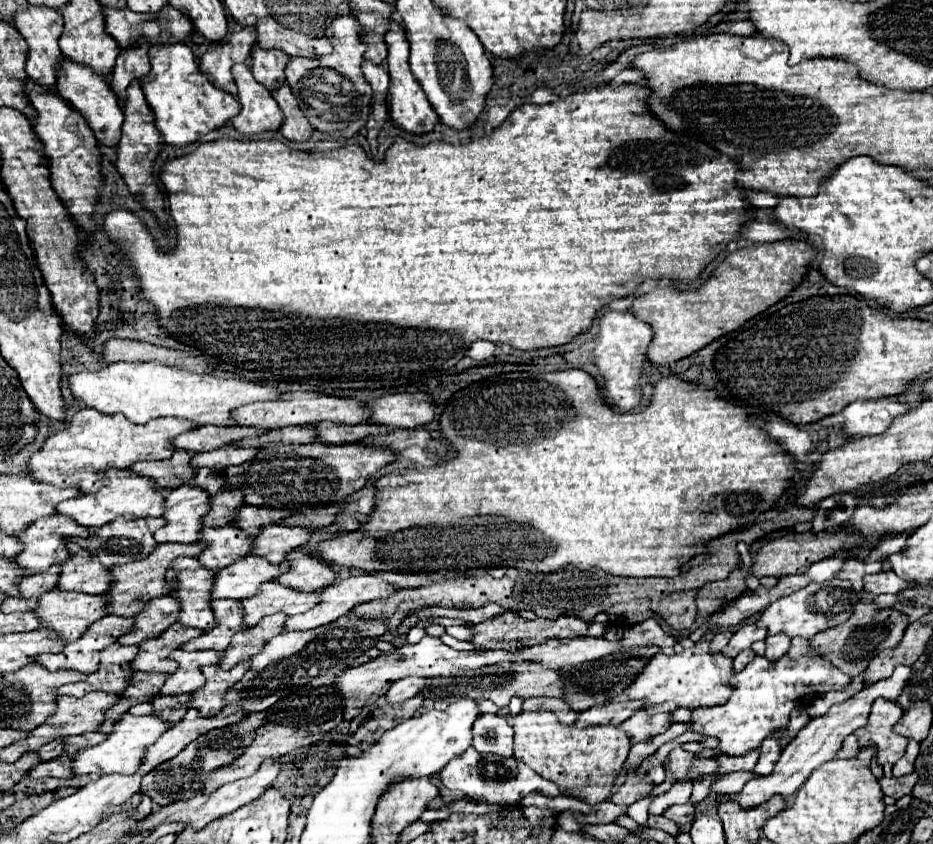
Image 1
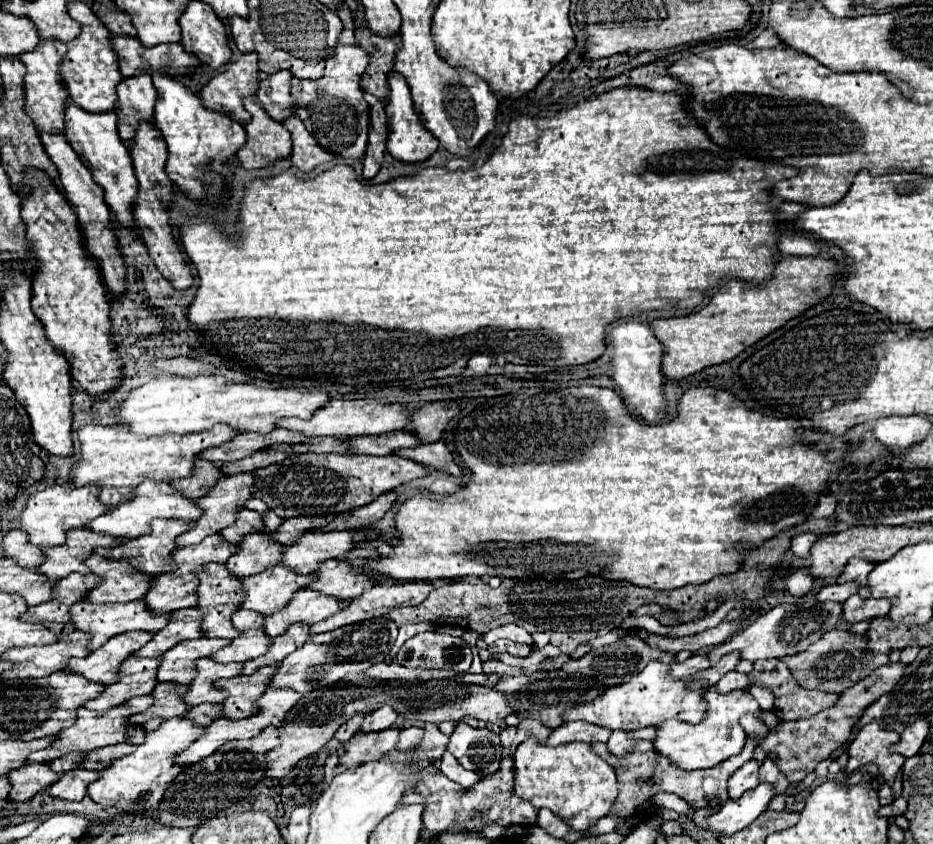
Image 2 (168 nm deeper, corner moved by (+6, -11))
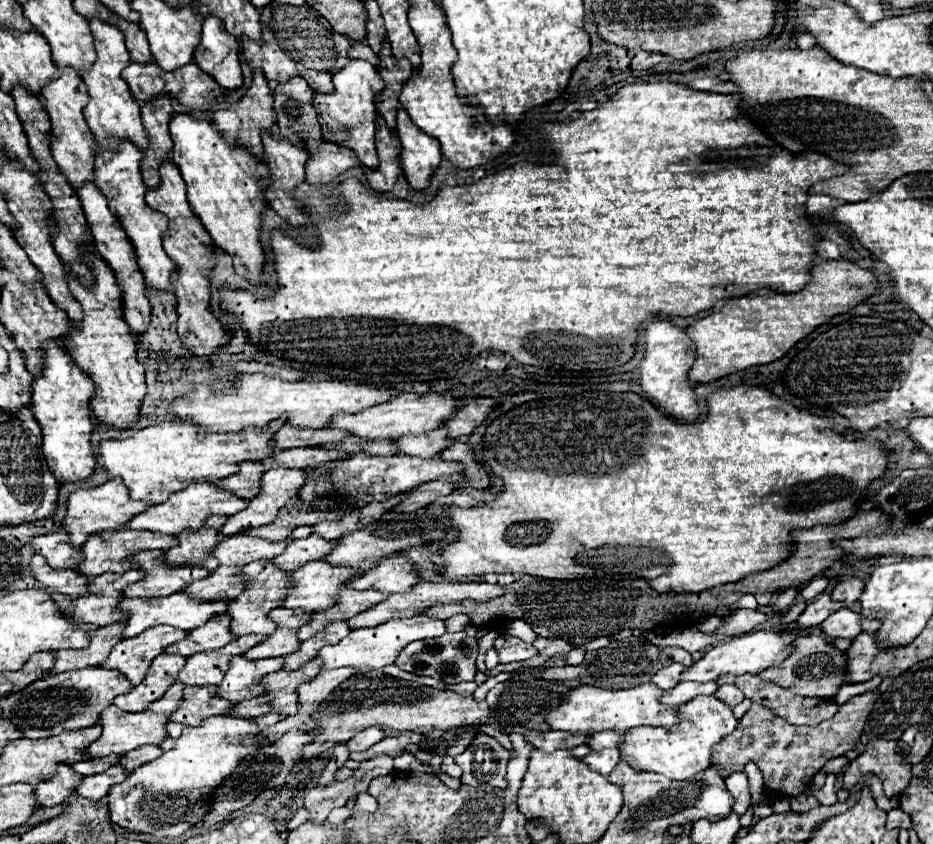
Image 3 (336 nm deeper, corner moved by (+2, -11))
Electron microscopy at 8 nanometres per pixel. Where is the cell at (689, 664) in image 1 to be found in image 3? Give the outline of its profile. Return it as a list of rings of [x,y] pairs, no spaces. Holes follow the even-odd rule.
[[[645,683],[633,689],[621,689],[621,691],[609,691],[609,689],[597,689],[593,685],[579,685],[575,689],[571,689],[569,693],[565,693],[561,697],[561,703],[557,705],[557,709],[553,709],[553,713],[549,713],[549,717],[545,717],[549,721],[549,727],[553,731],[569,731],[575,735],[593,735],[597,731],[627,731],[631,727],[639,727],[639,725],[649,725],[649,727],[657,727],[657,725],[675,725],[679,721],[677,713],[673,707],[663,705],[661,699],[663,691],[657,689],[653,683]]]

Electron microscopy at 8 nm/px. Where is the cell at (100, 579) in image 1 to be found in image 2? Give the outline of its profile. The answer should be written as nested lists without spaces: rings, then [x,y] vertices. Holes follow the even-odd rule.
[[[111,561],[111,571],[99,579],[97,587],[85,593],[85,599],[93,603],[129,603],[143,599],[149,589],[149,575],[131,569],[124,561]]]

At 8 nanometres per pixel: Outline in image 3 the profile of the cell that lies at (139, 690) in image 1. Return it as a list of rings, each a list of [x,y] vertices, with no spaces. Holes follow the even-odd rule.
[[[185,687],[185,701],[179,711],[171,715],[171,721],[183,725],[201,725],[207,717],[227,715],[235,703],[217,697],[217,687]]]

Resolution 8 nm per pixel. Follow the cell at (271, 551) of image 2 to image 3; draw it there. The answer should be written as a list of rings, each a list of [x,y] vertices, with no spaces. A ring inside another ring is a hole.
[[[311,535],[307,539],[291,539],[287,549],[279,557],[275,557],[273,563],[279,569],[293,571],[309,561],[321,559],[325,553],[329,553],[329,549],[333,549],[333,543],[319,535]]]

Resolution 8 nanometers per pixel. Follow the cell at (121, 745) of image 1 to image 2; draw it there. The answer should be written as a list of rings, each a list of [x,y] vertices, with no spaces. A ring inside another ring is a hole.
[[[173,717],[169,721],[163,721],[159,729],[145,733],[145,743],[137,745],[133,755],[129,753],[117,761],[111,761],[109,767],[101,771],[101,777],[89,783],[87,795],[99,805],[113,805],[117,807],[117,811],[127,811],[127,813],[143,813],[139,801],[147,795],[151,805],[157,807],[167,785],[181,773],[181,765],[175,763],[177,753],[187,749],[203,733],[205,733],[203,727],[187,721],[185,717]]]

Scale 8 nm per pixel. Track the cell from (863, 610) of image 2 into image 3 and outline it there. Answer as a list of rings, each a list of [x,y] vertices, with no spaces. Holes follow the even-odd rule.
[[[843,607],[821,623],[821,631],[827,635],[827,639],[837,639],[837,637],[855,639],[861,631],[875,633],[879,625],[881,625],[879,621],[869,621],[861,613],[853,613],[851,609]]]

